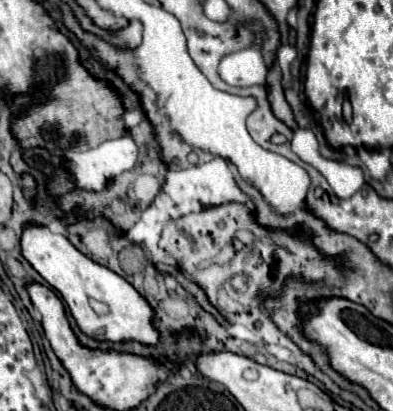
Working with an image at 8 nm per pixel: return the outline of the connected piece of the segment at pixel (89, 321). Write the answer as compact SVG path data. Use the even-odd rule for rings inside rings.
M27 227L21 237L23 257L43 275L43 279L63 297L71 315L75 317L81 331L93 339L109 339L109 341L127 341L137 339L147 345L155 345L159 335L157 329L151 327L151 307L147 301L117 273L111 269L97 265L89 257L85 257L79 249L75 249L65 235L51 233L47 227ZM89 299L97 299L107 303L109 311L99 315L91 309Z

